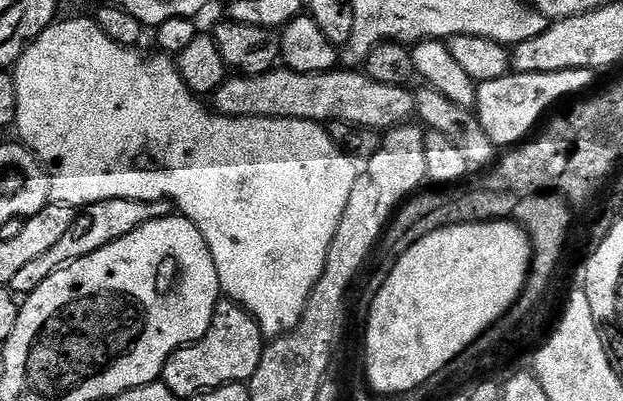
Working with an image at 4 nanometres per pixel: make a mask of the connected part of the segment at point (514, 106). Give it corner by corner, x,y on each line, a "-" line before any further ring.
565,69
563,72
519,73
510,72
498,80
480,83
477,87
474,111
480,126
494,144
494,147
511,148
524,141
539,118
555,102
565,96
577,94
591,87
598,71
593,69

